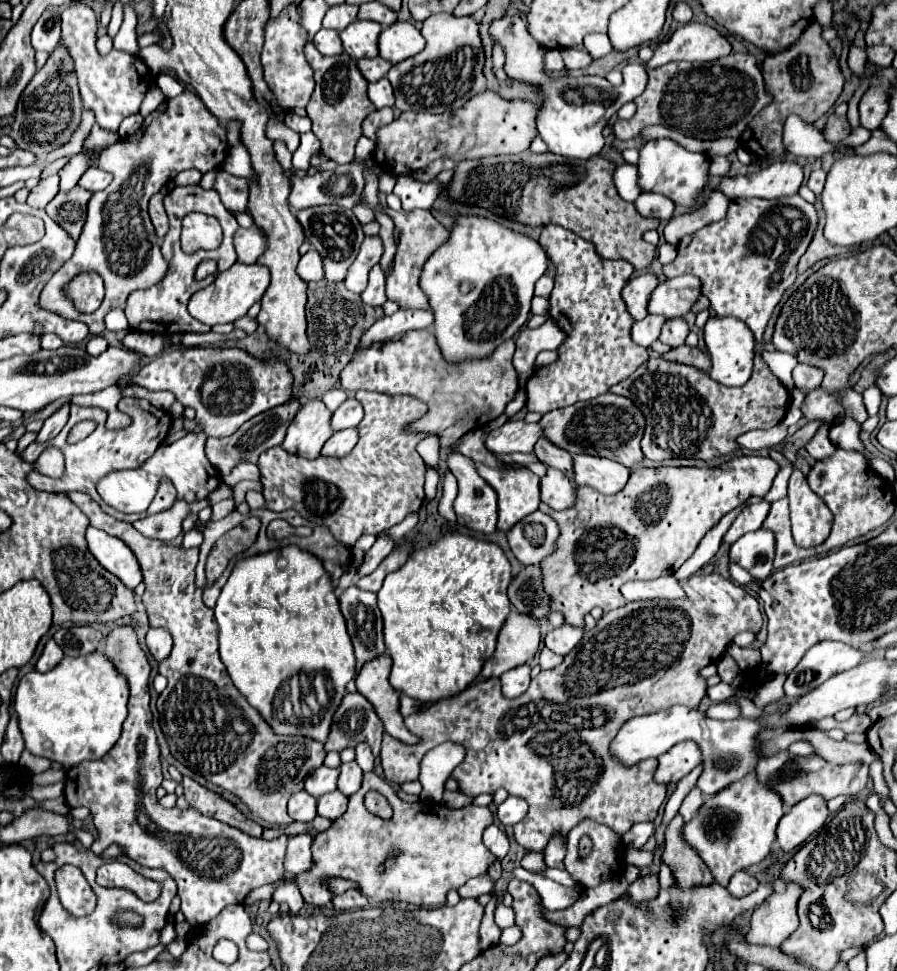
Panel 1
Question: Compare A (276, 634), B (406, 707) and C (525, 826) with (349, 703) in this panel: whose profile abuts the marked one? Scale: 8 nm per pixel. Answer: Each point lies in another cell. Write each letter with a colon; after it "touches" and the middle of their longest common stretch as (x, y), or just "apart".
A: touches (328, 730)
B: apart
C: touches (380, 744)

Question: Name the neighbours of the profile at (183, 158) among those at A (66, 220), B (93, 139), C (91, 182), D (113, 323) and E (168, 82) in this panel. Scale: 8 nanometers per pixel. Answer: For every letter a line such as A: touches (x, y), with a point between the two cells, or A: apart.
A: touches (86, 215)
B: touches (111, 145)
C: touches (104, 170)
D: touches (108, 312)
E: touches (176, 96)

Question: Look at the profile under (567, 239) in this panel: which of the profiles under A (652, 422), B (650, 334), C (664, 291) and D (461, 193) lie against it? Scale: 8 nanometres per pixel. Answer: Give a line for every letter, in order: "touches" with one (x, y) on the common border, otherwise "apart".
A: touches (631, 373)
B: touches (635, 342)
C: apart
D: touches (592, 244)

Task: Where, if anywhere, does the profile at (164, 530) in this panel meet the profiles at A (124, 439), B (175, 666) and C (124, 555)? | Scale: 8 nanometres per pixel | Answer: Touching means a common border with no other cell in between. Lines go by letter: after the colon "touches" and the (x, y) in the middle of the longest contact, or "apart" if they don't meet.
A: touches (156, 514)
B: touches (149, 535)
C: apart

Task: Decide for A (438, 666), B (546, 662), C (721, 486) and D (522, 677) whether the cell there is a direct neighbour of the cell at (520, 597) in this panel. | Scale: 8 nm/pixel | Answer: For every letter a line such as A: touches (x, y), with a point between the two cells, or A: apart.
A: touches (507, 593)
B: apart
C: touches (544, 588)
D: apart

